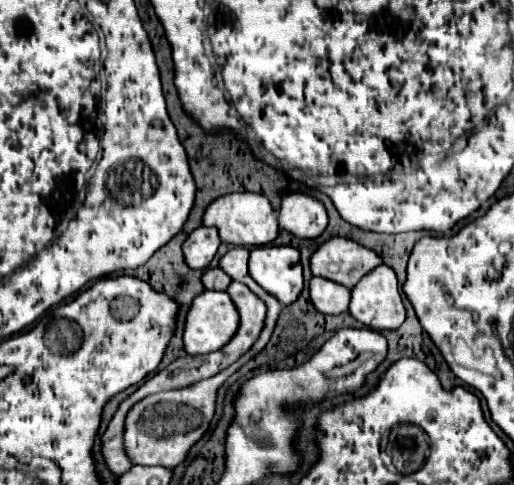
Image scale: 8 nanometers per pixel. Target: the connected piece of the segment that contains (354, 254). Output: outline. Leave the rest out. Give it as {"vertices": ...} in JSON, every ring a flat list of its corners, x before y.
{"vertices":[[332,236,322,242,310,256,310,270,314,276,330,278,346,288,356,286,356,282,378,264,382,264,382,260,376,252,342,236]]}

